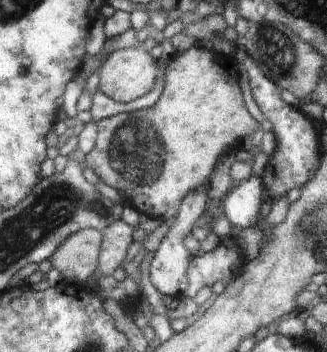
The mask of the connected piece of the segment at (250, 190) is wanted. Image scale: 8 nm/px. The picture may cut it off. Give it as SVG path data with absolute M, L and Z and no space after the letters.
M252 174L226 194L228 197L224 202L224 215L236 231L257 226L261 218L263 188L261 177Z

